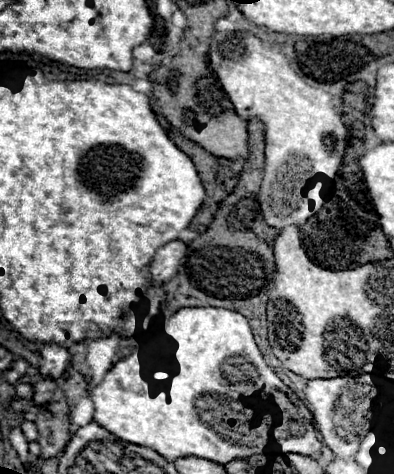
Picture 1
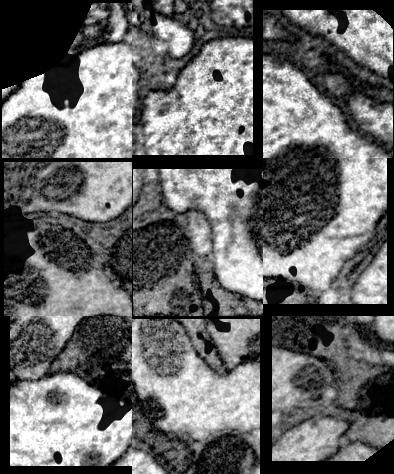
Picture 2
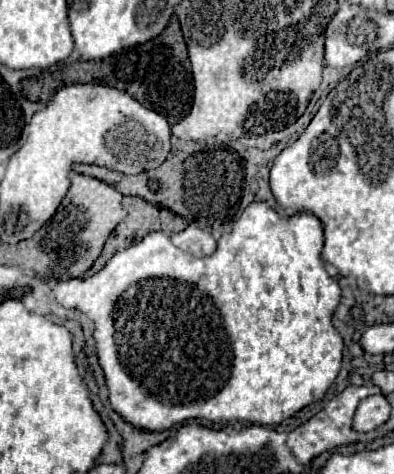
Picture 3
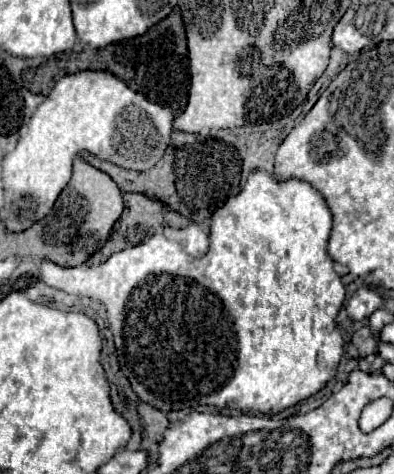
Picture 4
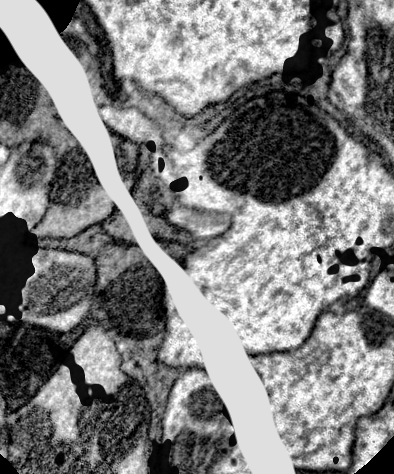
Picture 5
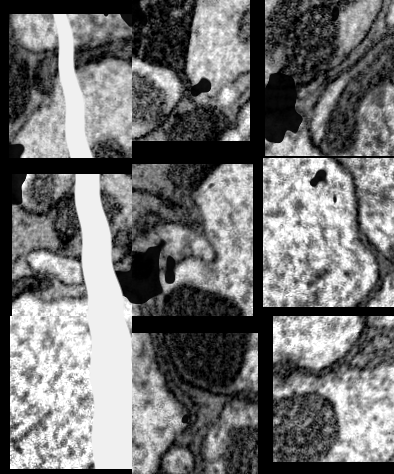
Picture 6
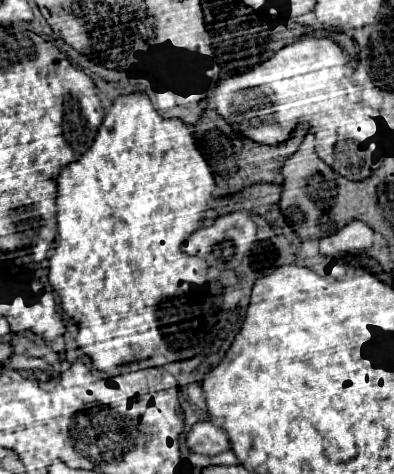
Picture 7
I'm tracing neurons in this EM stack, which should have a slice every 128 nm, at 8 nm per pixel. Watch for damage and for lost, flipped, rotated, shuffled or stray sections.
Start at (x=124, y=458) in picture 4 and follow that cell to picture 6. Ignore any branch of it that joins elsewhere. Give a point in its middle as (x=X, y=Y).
(x=178, y=461)

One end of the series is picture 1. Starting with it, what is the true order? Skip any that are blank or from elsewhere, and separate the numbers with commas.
1, 2, 3, 4, 5, 6, 7

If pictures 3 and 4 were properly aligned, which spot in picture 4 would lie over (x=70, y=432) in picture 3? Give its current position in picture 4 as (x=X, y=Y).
(x=70, y=432)

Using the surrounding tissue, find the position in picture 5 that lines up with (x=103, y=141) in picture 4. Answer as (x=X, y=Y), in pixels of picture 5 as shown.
(x=42, y=257)

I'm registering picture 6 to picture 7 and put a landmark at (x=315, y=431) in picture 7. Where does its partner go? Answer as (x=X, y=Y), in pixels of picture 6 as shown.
(x=68, y=427)

